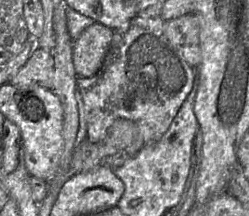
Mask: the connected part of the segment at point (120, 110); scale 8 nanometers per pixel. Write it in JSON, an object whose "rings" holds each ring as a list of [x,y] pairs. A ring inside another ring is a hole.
{"rings":[[[161,16],[134,17],[126,26],[113,30],[111,45],[101,69],[91,77],[77,78],[77,89],[84,103],[89,142],[94,144],[101,142],[108,128],[119,118],[129,119],[137,124],[144,145],[159,141],[168,130],[182,103],[191,92],[197,72],[169,42],[164,33],[164,26],[165,21]]]}

